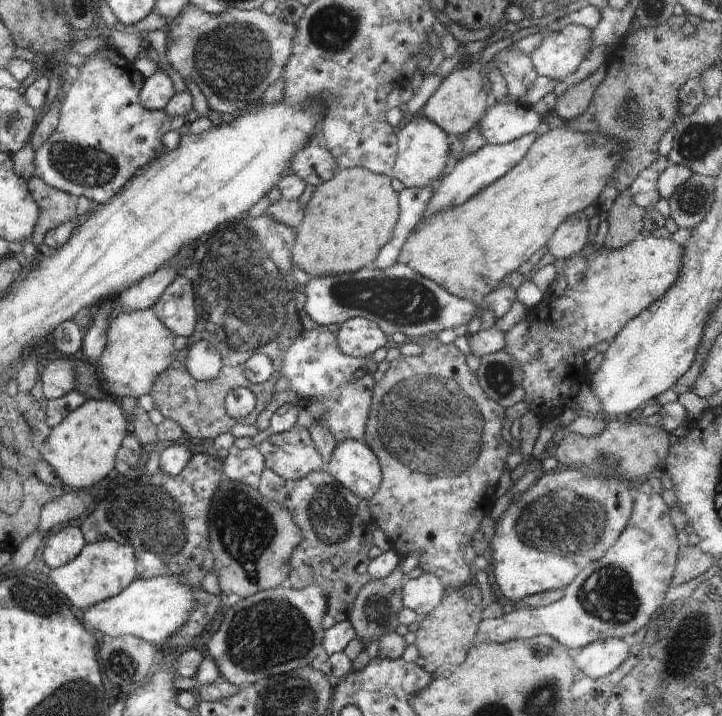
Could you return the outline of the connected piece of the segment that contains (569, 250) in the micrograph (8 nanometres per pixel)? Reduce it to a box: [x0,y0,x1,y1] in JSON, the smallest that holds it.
[547,214,588,260]

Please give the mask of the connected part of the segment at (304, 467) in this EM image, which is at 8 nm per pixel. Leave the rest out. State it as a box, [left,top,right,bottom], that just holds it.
[257,427,326,480]

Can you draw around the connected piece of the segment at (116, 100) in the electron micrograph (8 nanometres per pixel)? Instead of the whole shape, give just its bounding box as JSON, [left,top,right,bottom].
[33,44,187,206]

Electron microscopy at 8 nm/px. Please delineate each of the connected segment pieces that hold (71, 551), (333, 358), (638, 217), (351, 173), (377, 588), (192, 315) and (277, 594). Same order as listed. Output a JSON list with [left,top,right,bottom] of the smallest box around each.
[[44,526,87,569],[280,326,377,443],[604,192,647,249],[291,167,400,278],[349,566,404,640],[151,274,197,338],[208,586,328,692]]

